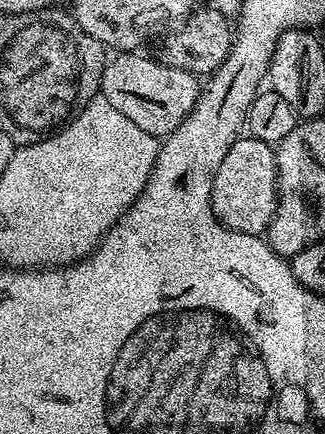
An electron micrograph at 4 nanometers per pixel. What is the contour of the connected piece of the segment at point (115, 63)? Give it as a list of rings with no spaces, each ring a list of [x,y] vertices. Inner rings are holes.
[[[136,52],[116,54],[107,61],[100,79],[100,92],[118,110],[134,122],[146,134],[157,138],[169,136],[190,114],[190,110],[200,97],[201,85],[197,77],[186,70],[166,66],[159,59],[140,56]]]

